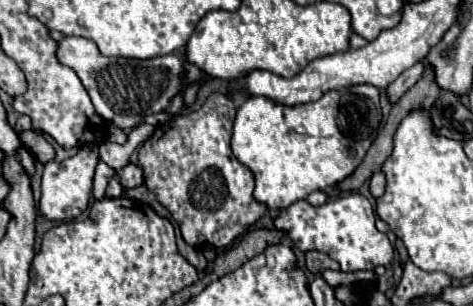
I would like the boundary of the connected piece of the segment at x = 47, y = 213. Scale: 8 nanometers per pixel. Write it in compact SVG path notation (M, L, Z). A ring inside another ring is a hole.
M99 142L85 144L73 158L67 158L63 162L47 162L44 164L43 176L41 176L41 198L39 198L39 212L43 218L51 222L67 222L77 218L81 212L85 212L93 188L93 176L99 162Z

